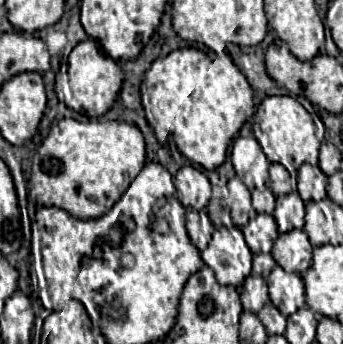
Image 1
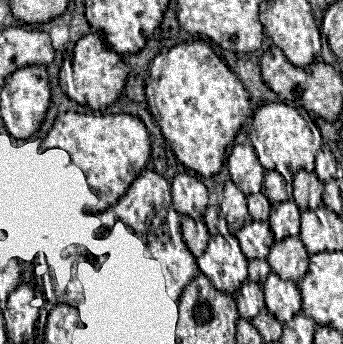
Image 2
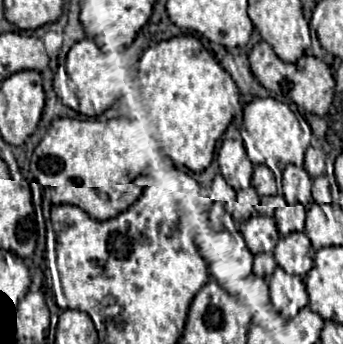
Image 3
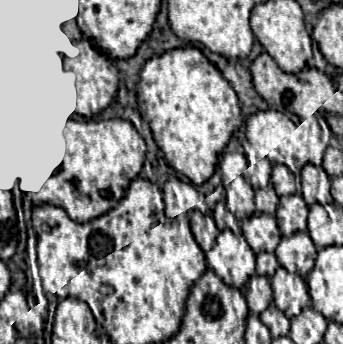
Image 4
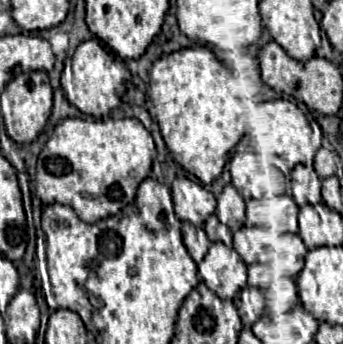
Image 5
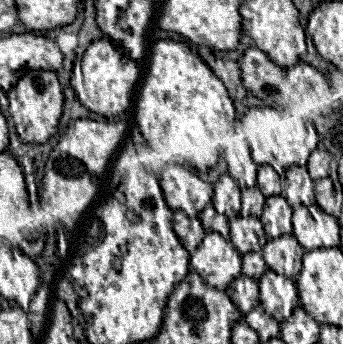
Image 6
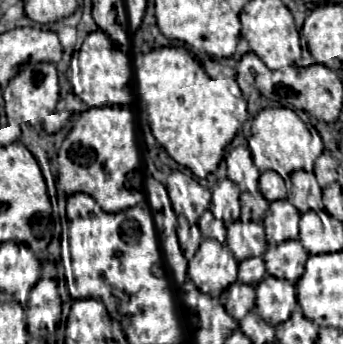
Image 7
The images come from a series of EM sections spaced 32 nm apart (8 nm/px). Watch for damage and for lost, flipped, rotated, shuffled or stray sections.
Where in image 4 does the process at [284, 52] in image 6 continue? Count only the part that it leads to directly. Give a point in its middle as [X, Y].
[279, 24]

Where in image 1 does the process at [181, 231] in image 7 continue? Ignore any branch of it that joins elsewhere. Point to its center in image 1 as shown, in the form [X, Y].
[200, 229]

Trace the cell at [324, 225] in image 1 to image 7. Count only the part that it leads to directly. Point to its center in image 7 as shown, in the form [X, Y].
[320, 233]

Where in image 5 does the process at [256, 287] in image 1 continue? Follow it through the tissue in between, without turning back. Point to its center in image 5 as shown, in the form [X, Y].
[250, 304]

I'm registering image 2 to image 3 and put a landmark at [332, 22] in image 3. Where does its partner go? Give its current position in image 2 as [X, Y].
[342, 27]

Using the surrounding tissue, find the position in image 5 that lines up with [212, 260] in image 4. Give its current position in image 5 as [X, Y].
[203, 272]

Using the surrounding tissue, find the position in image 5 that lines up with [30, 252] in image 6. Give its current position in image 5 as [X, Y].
[11, 258]

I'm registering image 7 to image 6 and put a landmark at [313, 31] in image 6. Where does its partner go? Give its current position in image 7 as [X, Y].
[307, 35]

